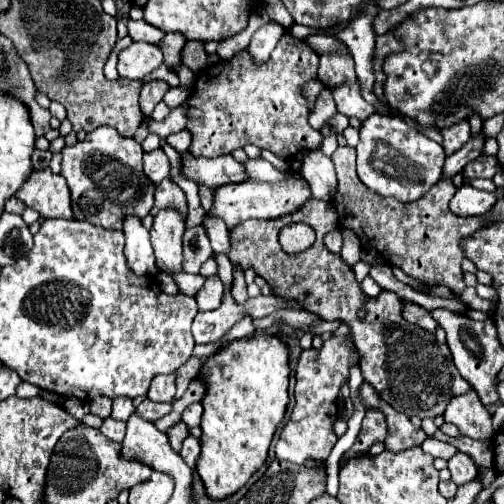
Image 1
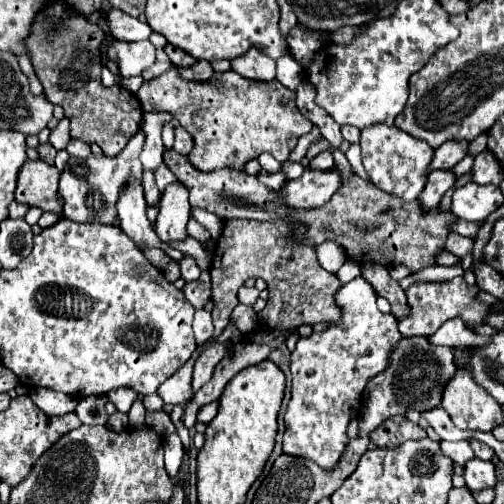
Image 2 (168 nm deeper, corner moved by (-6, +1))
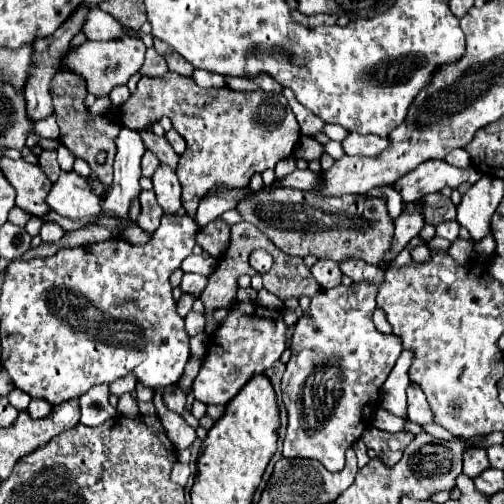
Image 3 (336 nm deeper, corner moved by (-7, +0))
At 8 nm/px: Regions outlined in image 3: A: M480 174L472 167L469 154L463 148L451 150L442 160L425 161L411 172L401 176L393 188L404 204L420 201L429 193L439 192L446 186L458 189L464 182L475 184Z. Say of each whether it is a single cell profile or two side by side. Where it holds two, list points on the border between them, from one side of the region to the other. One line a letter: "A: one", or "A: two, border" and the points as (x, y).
A: two, border (442, 160), (459, 167), (471, 166)

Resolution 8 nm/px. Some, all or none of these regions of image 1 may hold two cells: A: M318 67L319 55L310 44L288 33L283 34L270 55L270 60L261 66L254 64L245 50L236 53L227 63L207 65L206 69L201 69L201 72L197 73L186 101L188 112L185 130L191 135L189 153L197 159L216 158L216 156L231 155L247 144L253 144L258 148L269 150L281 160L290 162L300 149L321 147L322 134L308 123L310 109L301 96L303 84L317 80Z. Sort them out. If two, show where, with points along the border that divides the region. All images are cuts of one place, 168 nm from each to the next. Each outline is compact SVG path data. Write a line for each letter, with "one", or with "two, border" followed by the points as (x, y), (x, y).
A: one

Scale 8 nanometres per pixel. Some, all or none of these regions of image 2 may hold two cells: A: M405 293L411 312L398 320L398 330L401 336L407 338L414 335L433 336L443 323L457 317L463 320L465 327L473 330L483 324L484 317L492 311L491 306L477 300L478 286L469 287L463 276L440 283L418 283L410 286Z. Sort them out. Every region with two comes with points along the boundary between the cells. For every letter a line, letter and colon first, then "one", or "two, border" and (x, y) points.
A: one

